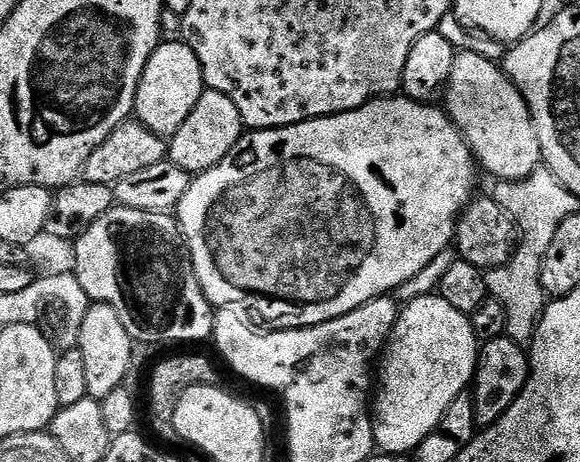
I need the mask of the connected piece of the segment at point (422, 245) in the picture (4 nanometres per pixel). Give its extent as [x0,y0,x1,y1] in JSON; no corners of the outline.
[177,95,477,330]

